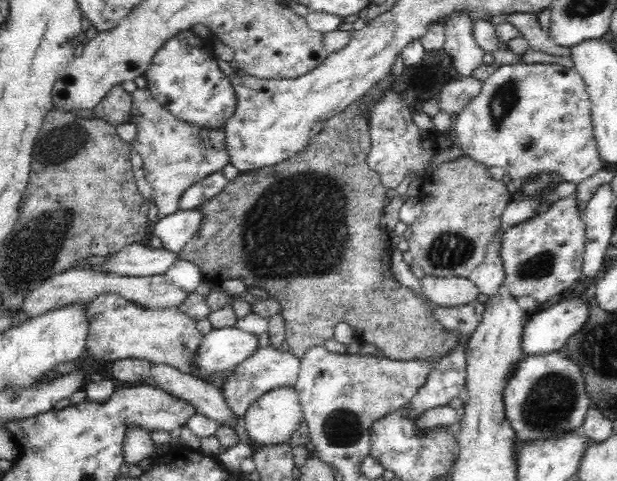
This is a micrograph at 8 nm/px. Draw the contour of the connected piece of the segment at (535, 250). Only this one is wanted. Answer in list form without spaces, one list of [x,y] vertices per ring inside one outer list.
[[[577,192],[553,202],[544,213],[531,222],[504,228],[499,242],[499,258],[504,272],[503,286],[519,298],[533,298],[539,305],[571,288],[582,274],[586,223]]]

